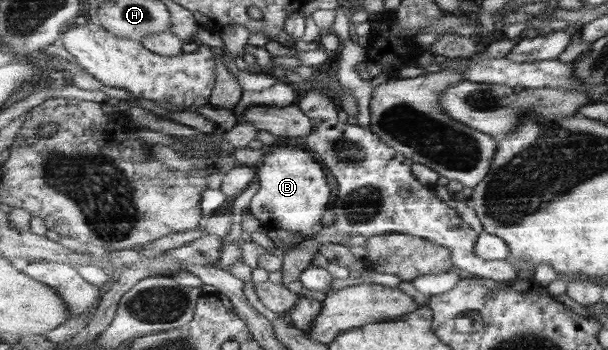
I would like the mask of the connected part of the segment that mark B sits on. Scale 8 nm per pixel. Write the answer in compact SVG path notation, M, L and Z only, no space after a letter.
M282 140L274 144L256 167L259 189L252 197L249 205L250 213L262 223L264 229L284 229L296 236L296 232L304 236L318 234L322 230L320 221L324 214L324 206L330 204L332 188L326 180L322 164L314 162L312 152L299 147L292 141Z

